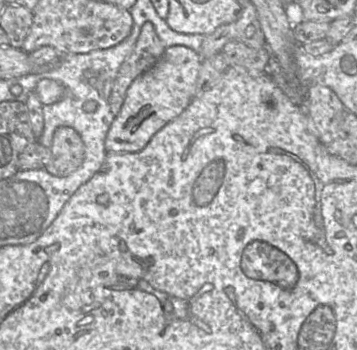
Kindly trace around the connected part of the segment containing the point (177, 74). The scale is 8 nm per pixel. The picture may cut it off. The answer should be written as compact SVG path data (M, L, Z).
M176 45L165 49L155 66L129 86L122 108L105 139L107 153L142 150L158 131L178 117L195 95L200 64L200 54L186 46Z

